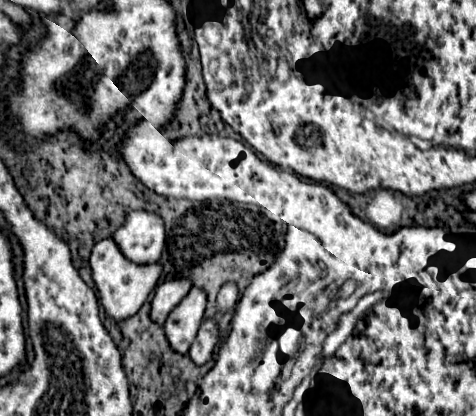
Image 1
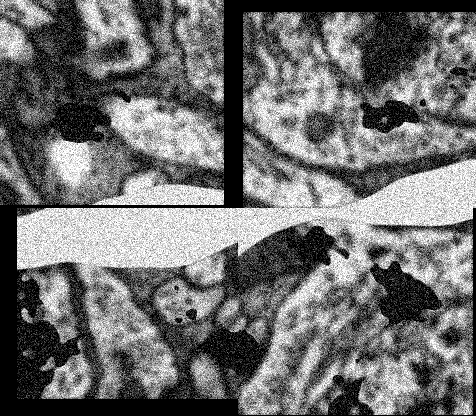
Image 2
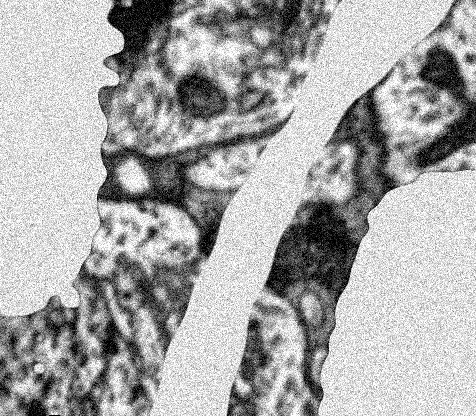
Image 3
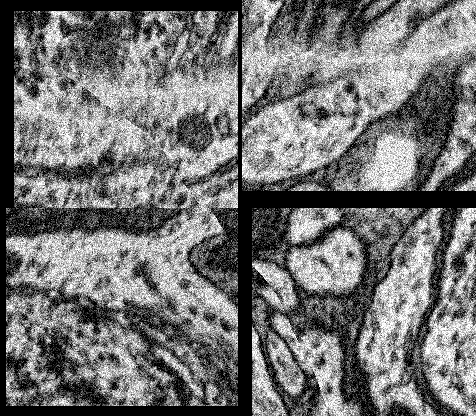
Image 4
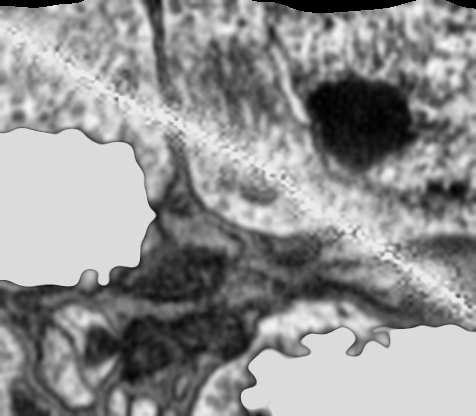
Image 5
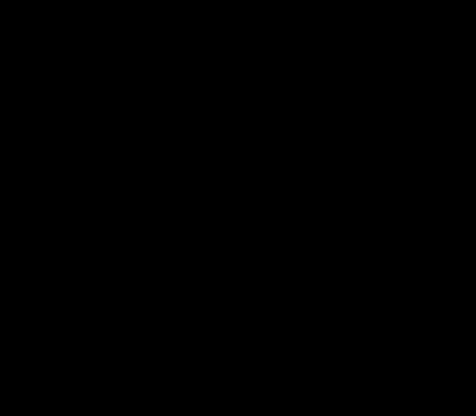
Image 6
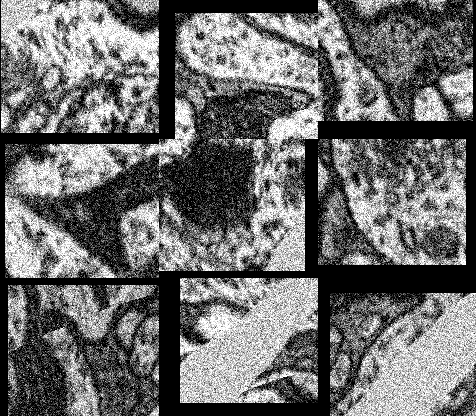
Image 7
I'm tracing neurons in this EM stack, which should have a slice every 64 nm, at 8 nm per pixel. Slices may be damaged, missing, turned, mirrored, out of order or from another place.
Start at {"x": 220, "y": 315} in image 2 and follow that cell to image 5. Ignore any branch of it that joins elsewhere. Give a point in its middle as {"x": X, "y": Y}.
{"x": 116, "y": 404}

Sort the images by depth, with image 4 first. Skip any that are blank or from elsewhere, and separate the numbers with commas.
4, 2, 1, 7, 3, 5

